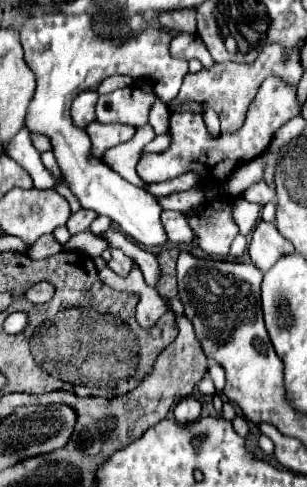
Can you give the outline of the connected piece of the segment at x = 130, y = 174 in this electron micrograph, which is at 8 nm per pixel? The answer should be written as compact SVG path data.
M149 125L139 127L137 133L135 133L135 137L133 137L131 141L121 143L121 145L117 145L117 147L111 147L111 149L103 155L105 165L107 165L109 169L113 169L115 173L119 173L125 181L129 181L129 183L133 183L133 185L139 185L141 189L147 189L145 183L141 181L141 177L137 175L135 165L137 165L137 161L139 161L141 149L143 149L149 141L153 141L153 137L155 137L155 133L153 133L153 129L151 129Z

